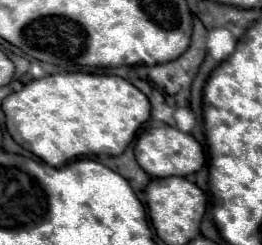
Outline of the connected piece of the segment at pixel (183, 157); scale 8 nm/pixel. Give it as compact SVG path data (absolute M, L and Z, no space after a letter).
M151 126L147 130L143 130L135 142L135 158L139 162L139 166L155 178L167 178L167 176L191 176L195 172L201 170L201 166L205 164L205 156L203 156L203 148L201 144L191 136L185 134L173 126Z

